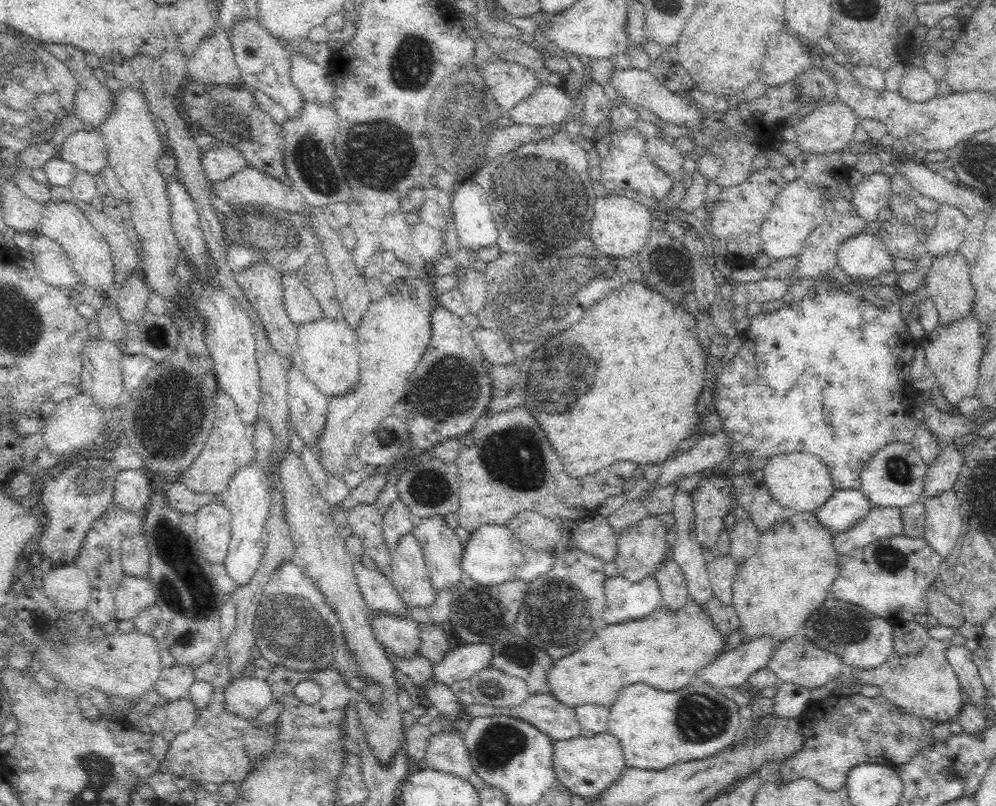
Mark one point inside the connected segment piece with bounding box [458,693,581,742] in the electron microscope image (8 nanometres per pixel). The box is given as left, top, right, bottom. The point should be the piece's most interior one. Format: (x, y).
(548, 715)

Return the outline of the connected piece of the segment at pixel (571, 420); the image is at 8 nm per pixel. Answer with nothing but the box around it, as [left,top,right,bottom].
[520,282,709,479]

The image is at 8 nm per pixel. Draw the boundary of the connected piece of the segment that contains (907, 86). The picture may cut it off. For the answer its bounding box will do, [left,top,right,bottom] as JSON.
[898,69,939,102]

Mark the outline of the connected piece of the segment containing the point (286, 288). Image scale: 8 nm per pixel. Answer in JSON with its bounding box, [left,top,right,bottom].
[281,273,323,325]

